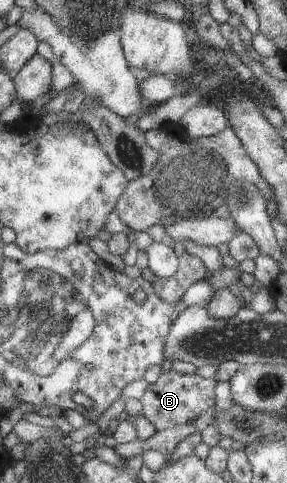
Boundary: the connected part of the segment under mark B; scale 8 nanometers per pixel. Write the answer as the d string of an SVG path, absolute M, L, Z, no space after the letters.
M173 369L160 371L157 380L148 384L145 393L139 399L141 403L141 414L155 428L155 431L165 430L187 424L201 412L213 407L215 394L213 392L216 381L206 379L197 375L179 374Z

